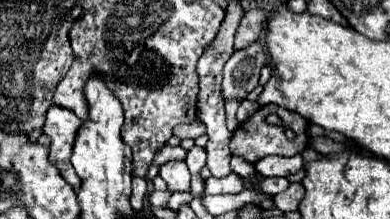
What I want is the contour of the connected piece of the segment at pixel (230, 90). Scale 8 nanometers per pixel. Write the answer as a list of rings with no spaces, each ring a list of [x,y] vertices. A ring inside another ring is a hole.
[[[255,41],[247,49],[235,51],[223,69],[223,97],[245,99],[247,93],[255,89],[265,63],[267,53],[259,41]]]

